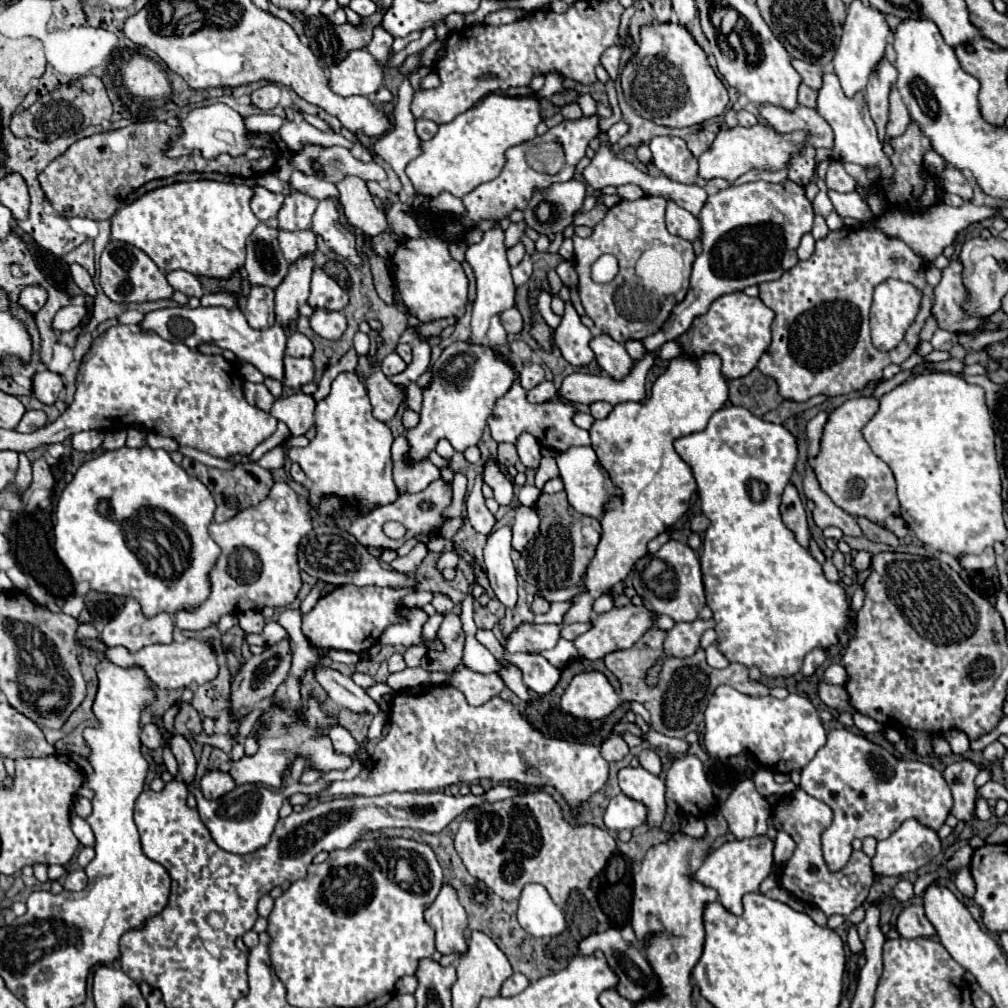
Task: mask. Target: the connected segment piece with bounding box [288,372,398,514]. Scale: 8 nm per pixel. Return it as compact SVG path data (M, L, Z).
M340 372L332 382L330 396L316 404L316 430L316 438L306 448L288 450L288 458L300 464L312 482L310 498L338 496L348 504L356 504L358 514L396 502L390 458L394 436L384 422L372 416L366 386L354 372Z

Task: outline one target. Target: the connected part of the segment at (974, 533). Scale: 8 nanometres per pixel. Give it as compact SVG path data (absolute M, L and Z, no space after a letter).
M948 372L918 374L880 398L880 410L864 428L864 438L872 452L894 472L900 516L922 544L962 558L964 554L980 554L994 542L1004 542L1004 506L1000 496L1002 486L996 462L994 430L988 408L984 406L984 390L980 390L980 386L966 384L964 378Z

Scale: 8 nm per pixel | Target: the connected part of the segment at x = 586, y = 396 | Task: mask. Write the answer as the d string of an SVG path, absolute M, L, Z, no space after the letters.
M646 354L642 360L638 360L632 368L632 372L622 378L614 380L610 376L592 376L592 374L570 374L564 378L560 394L574 404L592 404L598 400L610 402L610 404L622 404L622 402L642 402L646 398L644 378L646 372L652 368L654 358L658 354Z

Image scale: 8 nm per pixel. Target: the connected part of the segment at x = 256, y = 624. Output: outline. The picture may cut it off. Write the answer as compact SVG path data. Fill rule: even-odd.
M248 610L248 612L242 612L240 616L238 616L238 620L240 620L240 628L246 632L246 634L260 634L262 632L262 628L264 628L264 624L266 624L266 620L262 618L262 614L258 612L258 610Z

